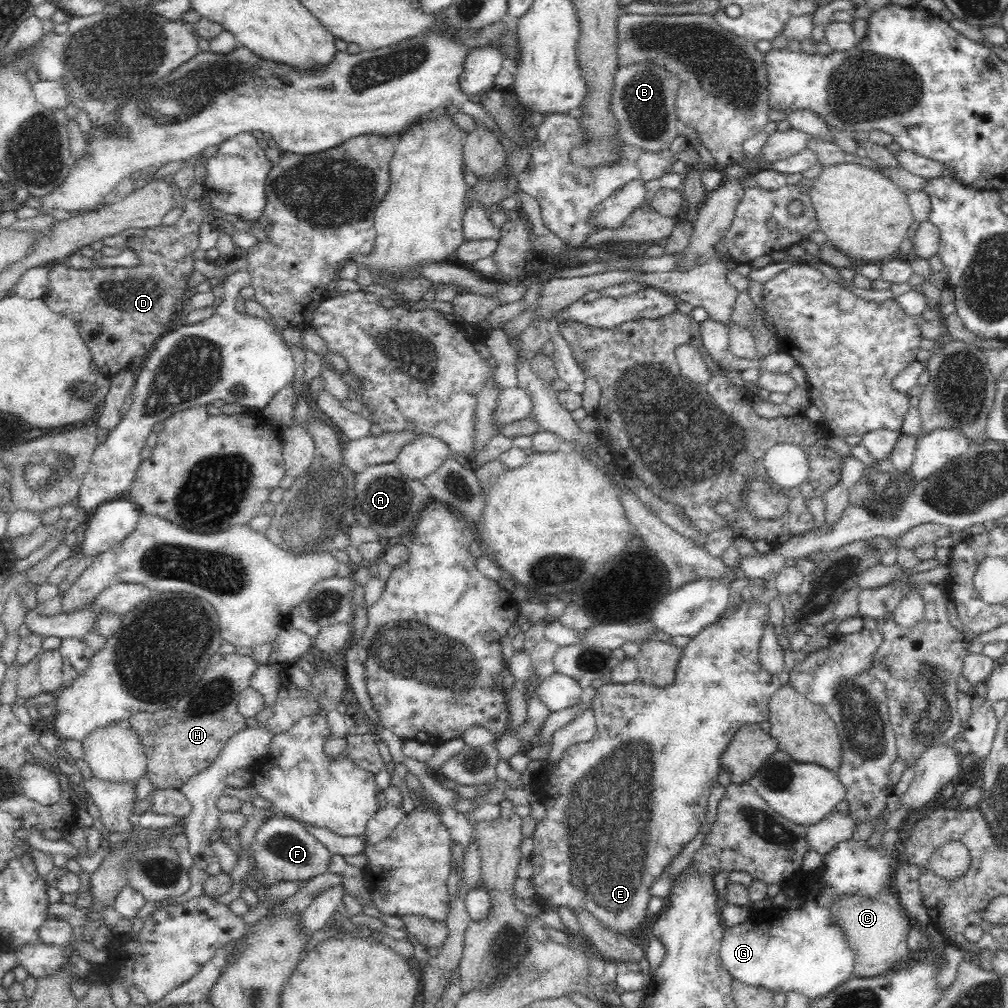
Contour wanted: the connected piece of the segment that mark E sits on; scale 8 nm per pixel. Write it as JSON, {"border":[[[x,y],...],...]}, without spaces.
{"border":[[[748,594],[744,603],[733,614],[724,617],[722,614],[718,621],[704,628],[697,636],[683,648],[683,656],[678,663],[675,682],[670,687],[649,686],[639,679],[632,683],[605,684],[595,690],[596,695],[590,702],[596,721],[596,732],[591,740],[570,746],[556,766],[546,766],[546,772],[538,776],[536,786],[540,793],[539,801],[546,808],[546,815],[538,821],[533,839],[533,854],[529,863],[534,870],[531,876],[536,900],[540,906],[550,908],[554,912],[562,906],[569,908],[574,915],[580,910],[589,912],[600,924],[608,930],[618,934],[630,934],[634,930],[640,930],[646,924],[648,901],[651,899],[651,886],[662,877],[668,864],[674,856],[682,852],[682,848],[698,834],[700,826],[706,822],[706,806],[710,790],[718,783],[720,758],[733,739],[736,731],[746,723],[764,723],[769,720],[769,702],[771,697],[782,687],[778,675],[769,674],[759,664],[759,643],[763,633],[765,621],[769,621],[768,600],[765,597],[753,599]]]}

